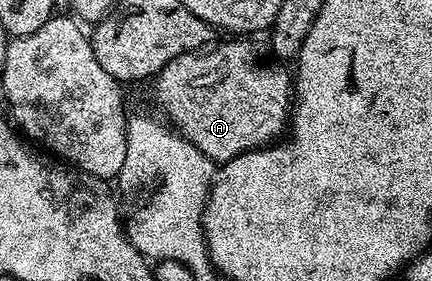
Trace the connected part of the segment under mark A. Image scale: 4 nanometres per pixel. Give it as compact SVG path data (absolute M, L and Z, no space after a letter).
M253 39L225 40L229 41L171 59L151 81L153 97L165 112L164 120L214 163L224 163L253 149L274 144L286 132L291 120L291 98L295 93L290 70L288 73L286 66L268 48L260 49Z

